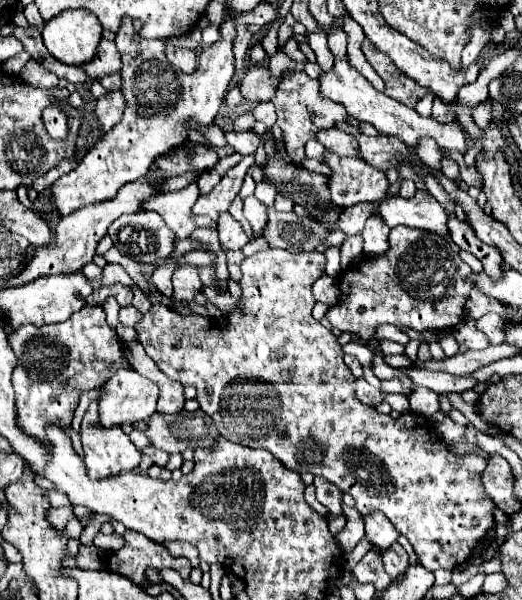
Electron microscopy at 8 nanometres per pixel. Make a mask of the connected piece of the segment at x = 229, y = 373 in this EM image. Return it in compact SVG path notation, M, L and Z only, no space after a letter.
M267 249L267 251L259 251L249 259L243 259L241 263L241 271L243 271L243 279L239 281L241 287L241 299L237 301L235 311L231 311L229 315L223 315L223 325L211 317L203 317L199 313L191 313L191 315L183 315L179 311L175 311L173 307L155 303L151 305L151 309L143 315L143 319L135 325L137 331L137 341L141 341L141 345L145 347L147 355L157 363L157 367L173 381L179 383L191 383L197 389L197 401L201 405L201 409L213 419L219 435L223 435L225 439L239 443L239 445L247 445L253 449L267 449L269 453L273 453L285 467L297 471L297 473L313 473L313 475L321 475L327 481L331 481L333 485L337 485L341 491L353 495L355 499L355 507L359 509L359 513L371 513L375 509L383 511L389 521L397 527L397 531L401 535L405 535L409 539L409 543L413 545L419 561L429 569L429 571L437 571L437 569L447 569L453 571L459 565L463 565L471 553L475 551L477 543L483 541L483 537L487 535L487 531L495 525L495 503L485 497L483 485L481 485L481 471L485 469L485 461L483 457L477 455L465 455L465 457L455 457L451 455L443 441L439 439L439 435L433 431L431 423L423 417L423 415L401 415L397 419L393 419L391 415L381 415L375 411L375 407L363 405L353 391L353 375L347 369L347 365L343 363L343 351L341 345L337 341L337 337L323 327L317 319L313 319L311 309L315 305L315 299L311 295L311 285L325 273L325 257L323 253L291 253L291 251L283 251L283 249Z

